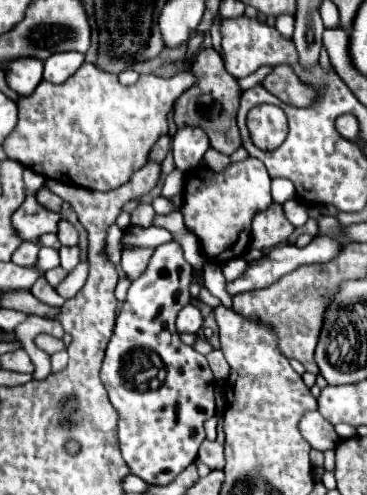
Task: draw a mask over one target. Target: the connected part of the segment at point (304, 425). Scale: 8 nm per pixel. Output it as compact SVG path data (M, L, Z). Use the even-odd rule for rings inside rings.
M318 411L306 413L300 419L300 433L310 443L310 447L318 451L336 449L336 445L340 443L340 437L336 435L334 427Z

